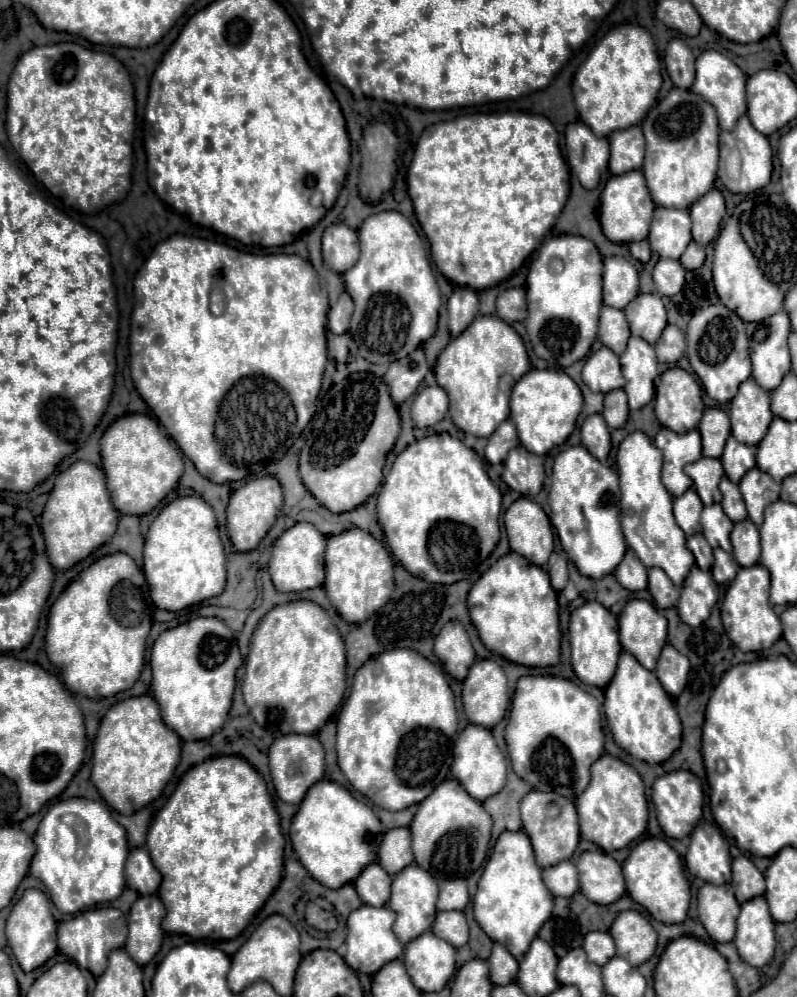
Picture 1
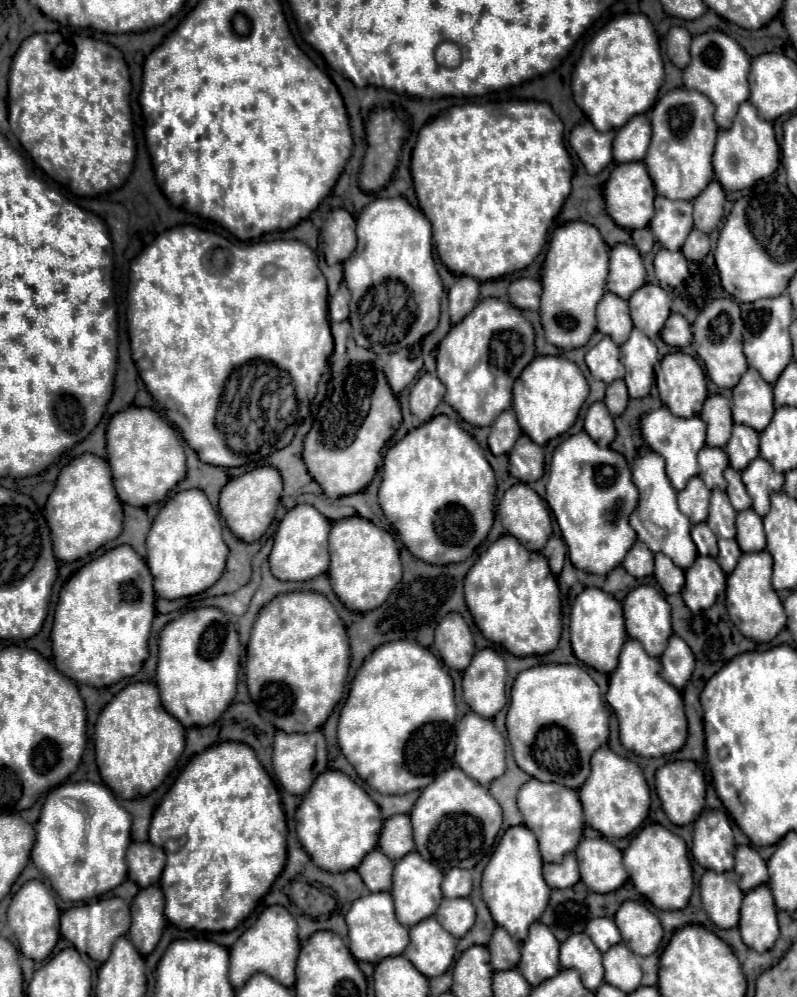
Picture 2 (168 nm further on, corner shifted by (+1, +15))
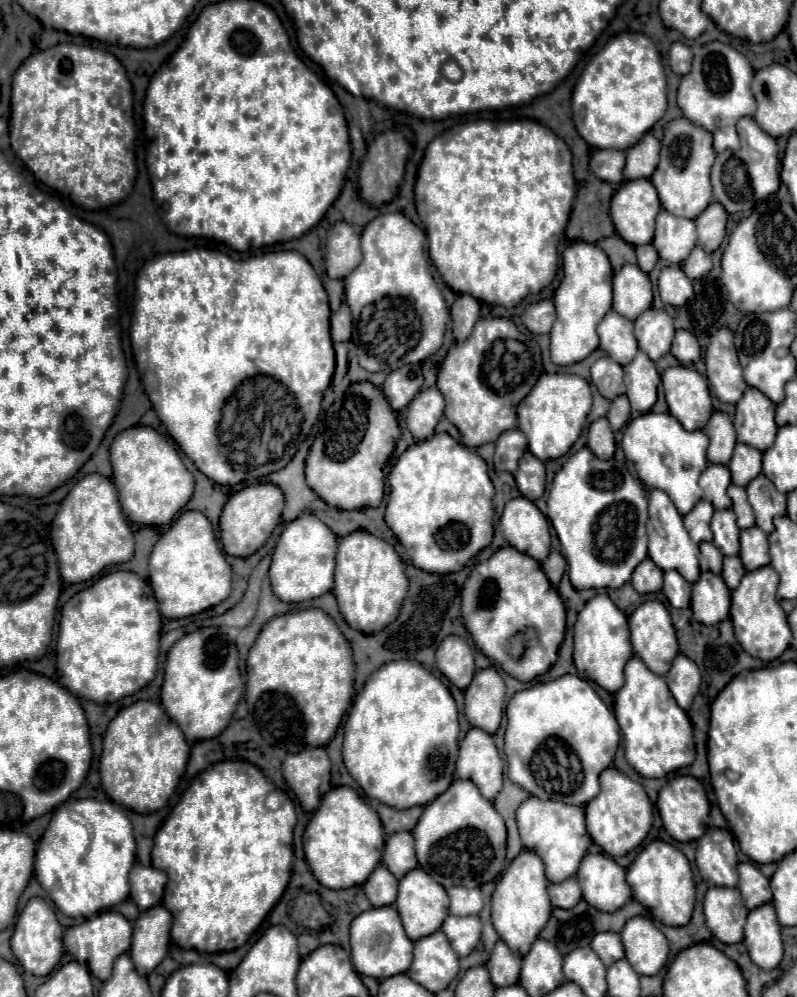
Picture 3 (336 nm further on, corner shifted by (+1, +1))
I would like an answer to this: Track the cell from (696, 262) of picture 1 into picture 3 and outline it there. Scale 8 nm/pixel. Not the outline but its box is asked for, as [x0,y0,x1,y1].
[682,246,712,278]

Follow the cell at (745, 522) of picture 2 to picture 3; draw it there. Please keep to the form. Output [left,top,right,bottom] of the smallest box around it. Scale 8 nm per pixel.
[740,526,770,570]

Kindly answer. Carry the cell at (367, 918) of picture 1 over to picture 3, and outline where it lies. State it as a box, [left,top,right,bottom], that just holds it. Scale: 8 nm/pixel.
[350,906,414,980]

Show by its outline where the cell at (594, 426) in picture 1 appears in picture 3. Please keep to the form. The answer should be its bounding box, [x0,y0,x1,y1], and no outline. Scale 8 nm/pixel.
[588,418,616,460]

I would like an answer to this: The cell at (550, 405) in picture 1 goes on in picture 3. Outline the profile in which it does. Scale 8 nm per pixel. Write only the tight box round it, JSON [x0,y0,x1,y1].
[518,374,592,462]

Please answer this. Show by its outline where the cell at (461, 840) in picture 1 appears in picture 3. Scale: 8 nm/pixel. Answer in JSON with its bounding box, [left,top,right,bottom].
[412,780,506,888]

